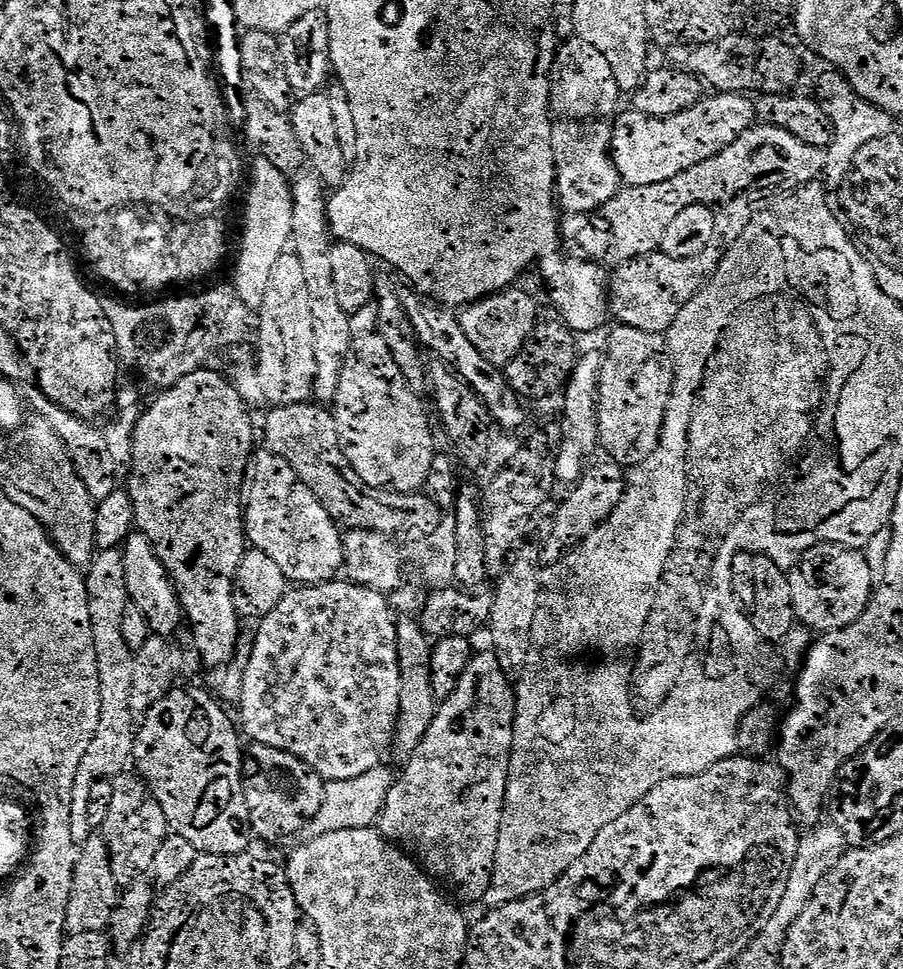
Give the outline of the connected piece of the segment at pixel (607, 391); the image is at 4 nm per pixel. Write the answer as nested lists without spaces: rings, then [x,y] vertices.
[[[623,326],[608,336],[608,353],[605,351],[600,366],[600,386],[596,421],[600,424],[599,447],[609,461],[621,466],[639,466],[654,454],[660,445],[660,435],[664,429],[664,419],[668,413],[668,403],[672,397],[674,383],[674,361],[668,341],[661,333],[634,330]]]

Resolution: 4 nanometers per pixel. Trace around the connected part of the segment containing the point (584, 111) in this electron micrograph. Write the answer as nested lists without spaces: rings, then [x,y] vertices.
[[[573,35],[559,45],[552,63],[552,85],[550,86],[550,112],[553,117],[566,120],[604,120],[621,111],[622,93],[606,54],[601,54],[590,42]]]

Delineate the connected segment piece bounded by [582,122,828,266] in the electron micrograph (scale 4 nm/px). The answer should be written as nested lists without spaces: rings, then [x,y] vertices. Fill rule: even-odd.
[[[764,122],[761,128],[759,126],[747,128],[734,143],[726,146],[726,150],[722,150],[719,156],[710,158],[706,162],[698,162],[698,166],[690,166],[690,170],[666,182],[658,182],[654,186],[621,187],[616,196],[610,198],[610,202],[606,202],[597,212],[587,217],[583,255],[601,266],[609,266],[608,264],[619,266],[626,260],[633,260],[657,251],[662,242],[662,234],[666,234],[666,226],[670,226],[670,221],[681,210],[686,210],[686,206],[706,204],[713,209],[721,210],[720,208],[742,199],[743,196],[764,196],[775,188],[788,188],[784,190],[803,188],[806,184],[819,181],[825,175],[827,166],[828,153],[825,149],[818,146],[806,146],[802,138],[794,138],[794,134],[786,130],[774,128],[768,122]]]

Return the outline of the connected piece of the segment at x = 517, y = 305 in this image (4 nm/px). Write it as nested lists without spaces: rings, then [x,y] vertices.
[[[520,286],[505,288],[483,300],[474,301],[459,313],[459,317],[462,330],[466,330],[466,338],[474,342],[474,350],[478,350],[486,362],[497,366],[507,366],[519,354],[538,323],[536,304],[531,294],[523,292]]]

